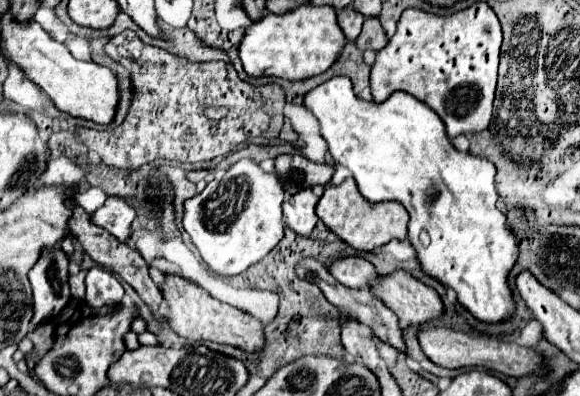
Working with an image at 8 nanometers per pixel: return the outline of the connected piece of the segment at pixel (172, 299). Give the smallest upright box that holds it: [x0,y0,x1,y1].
[161,273,265,351]

